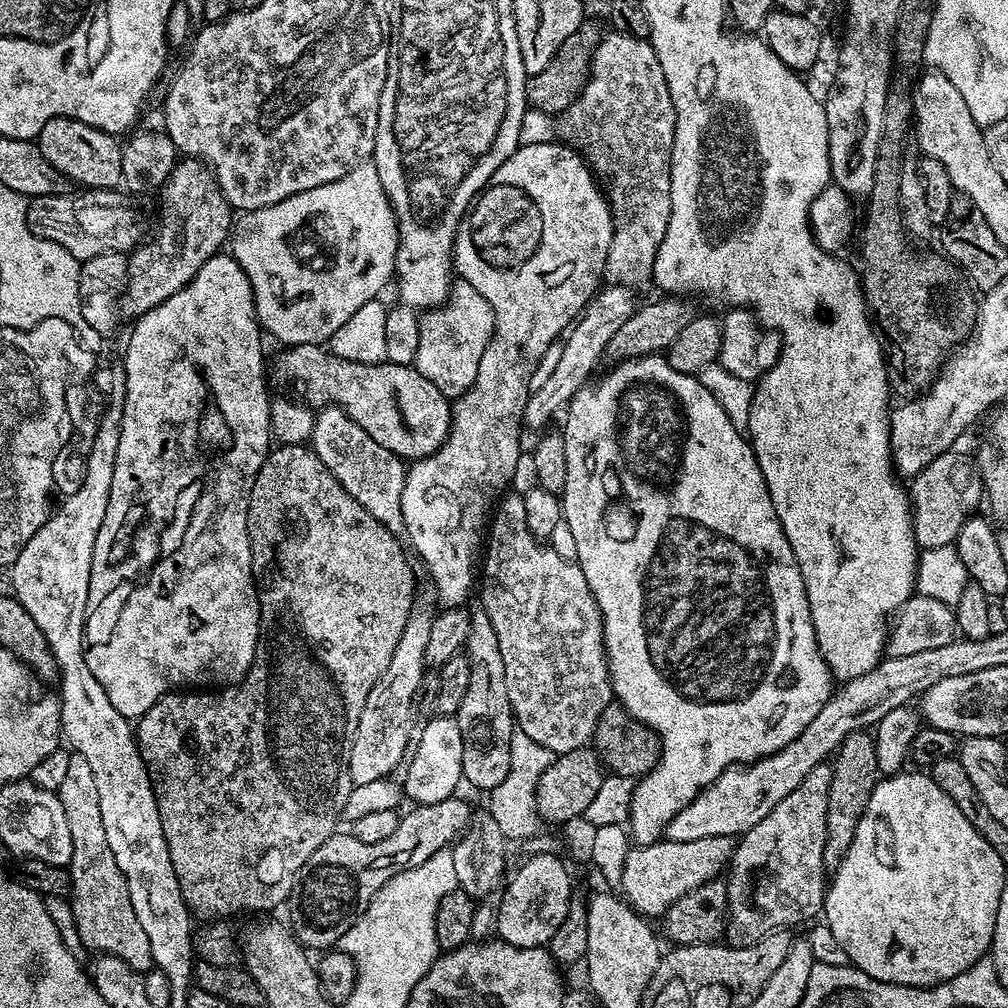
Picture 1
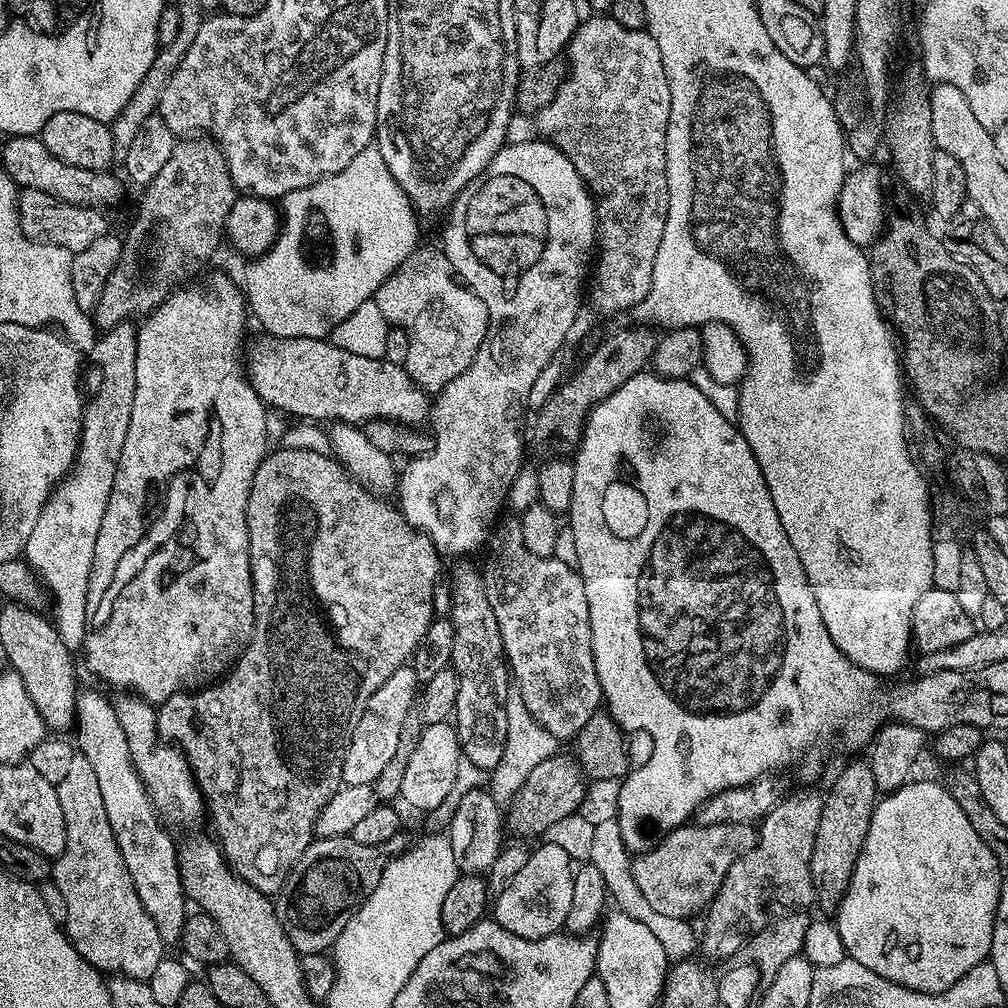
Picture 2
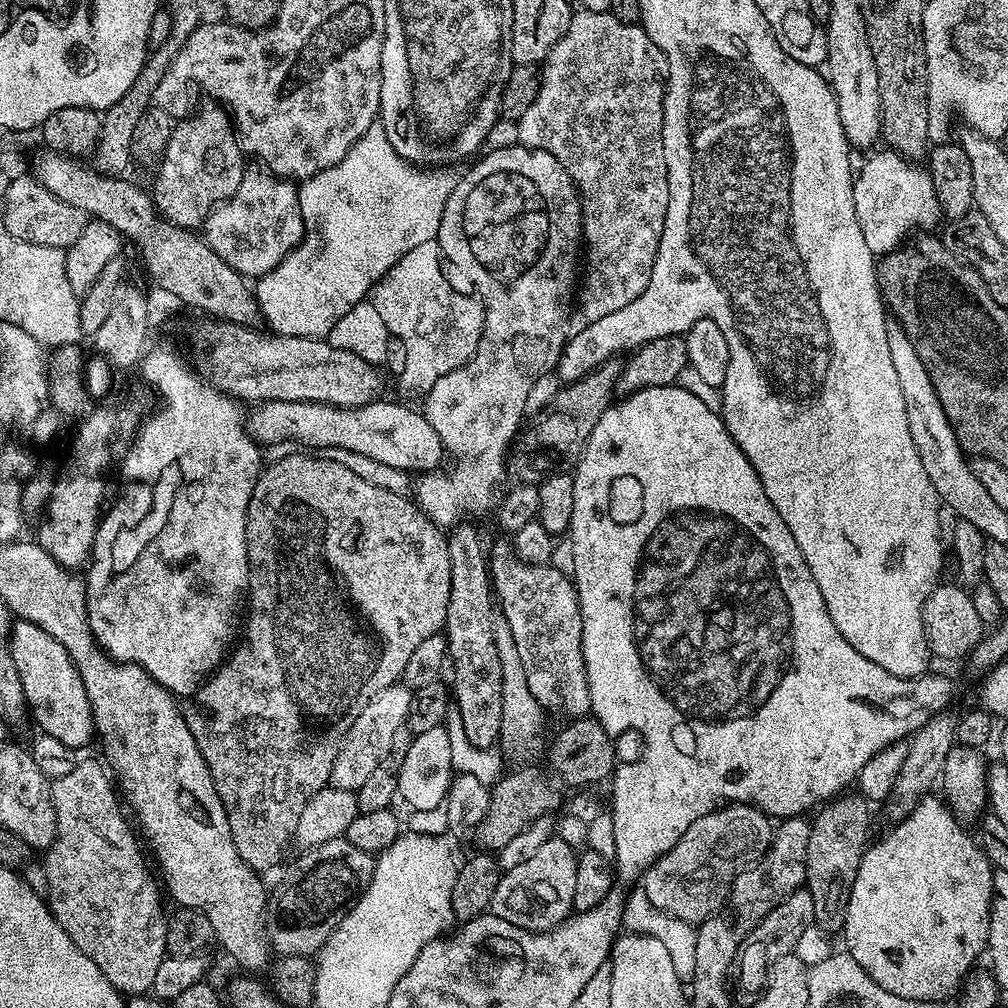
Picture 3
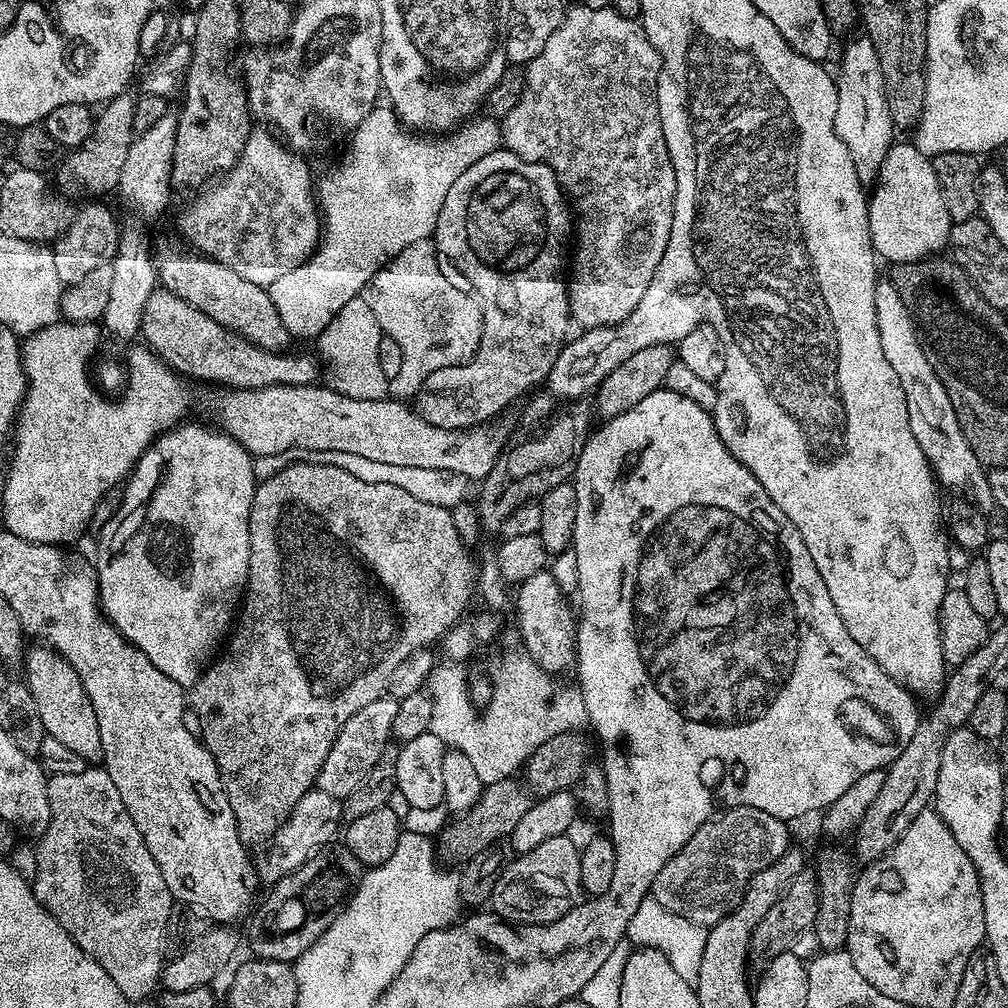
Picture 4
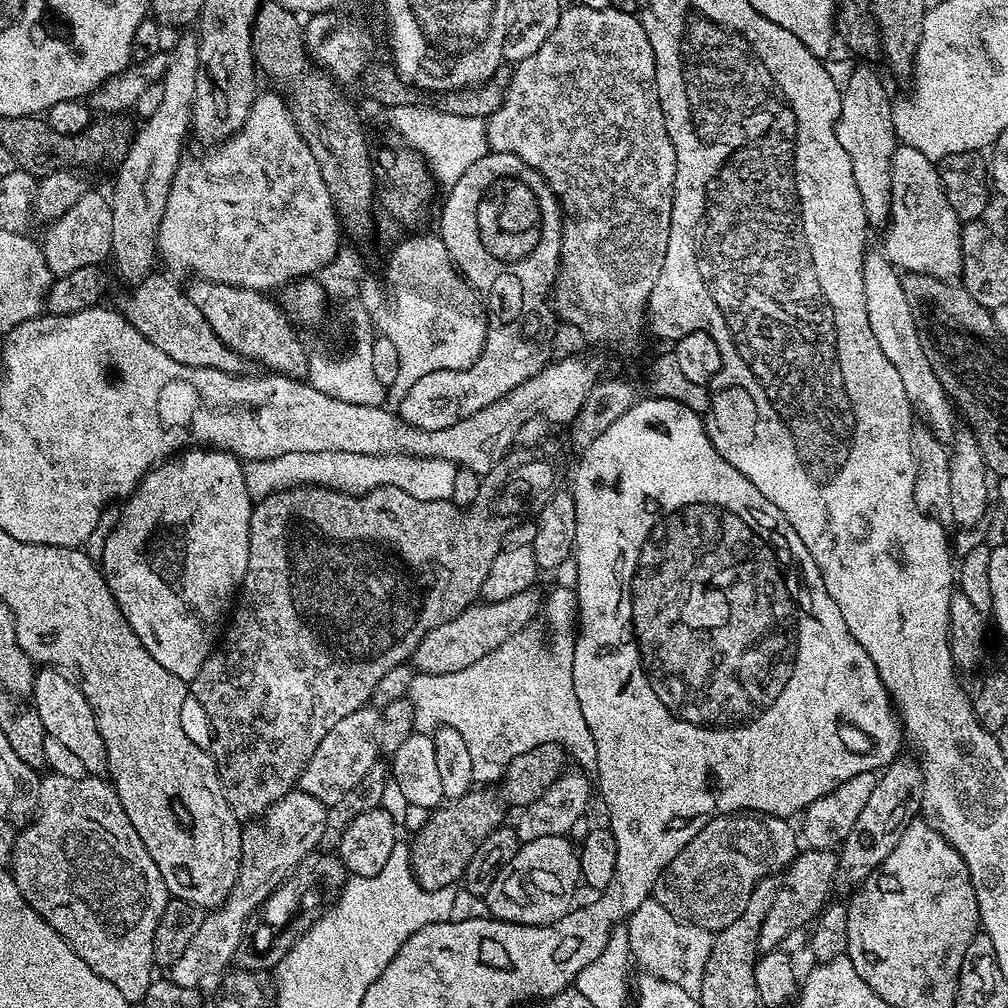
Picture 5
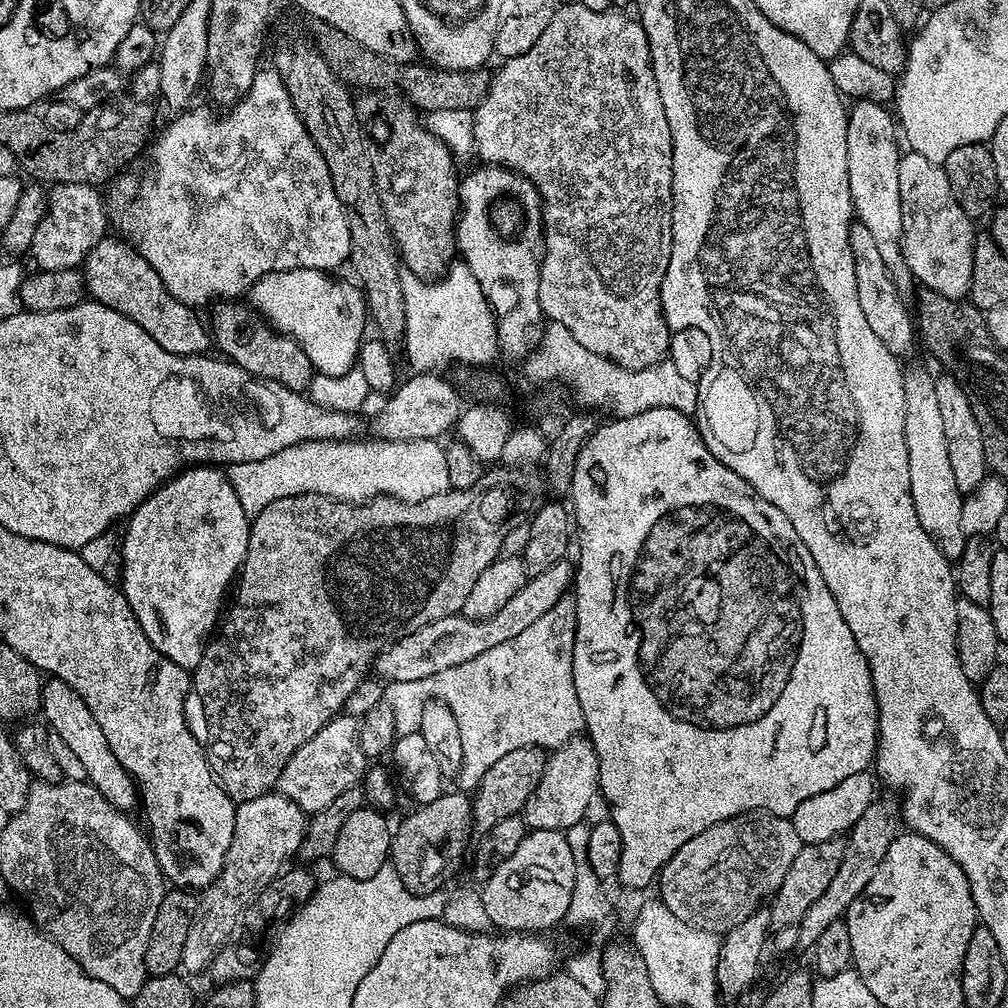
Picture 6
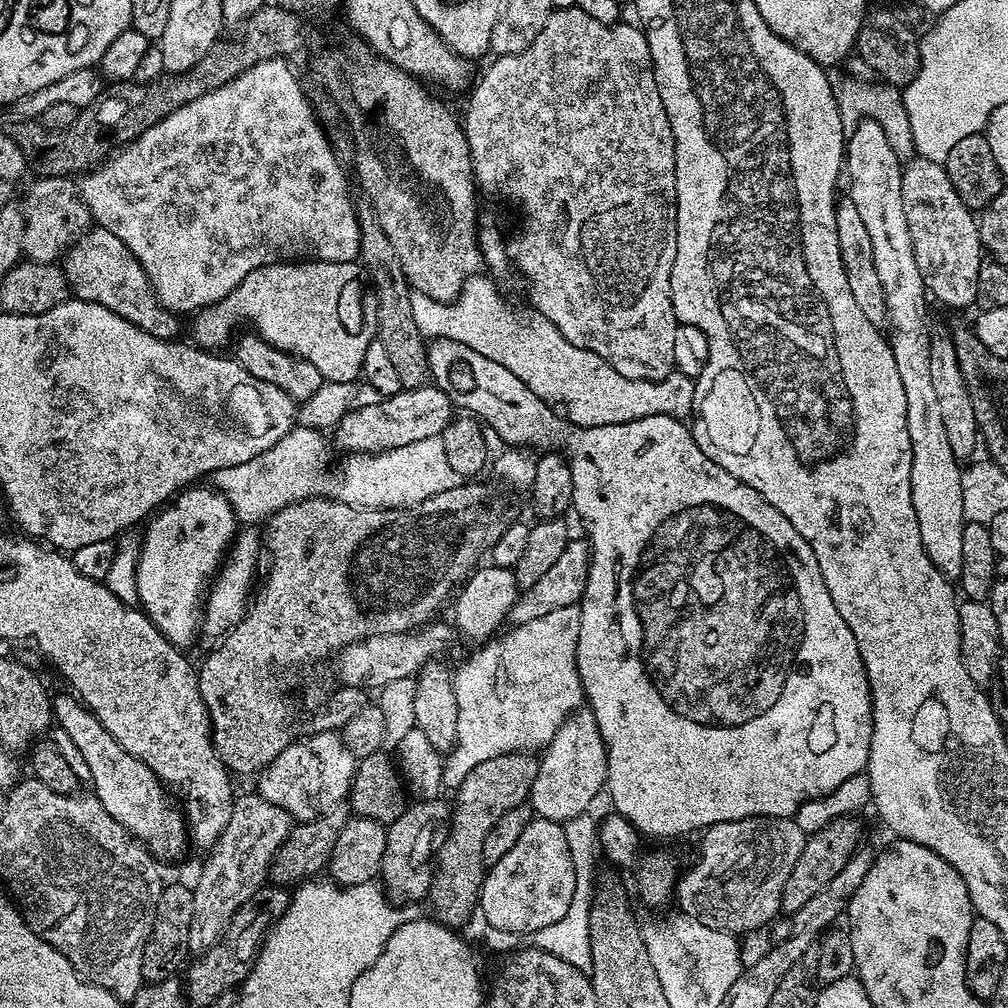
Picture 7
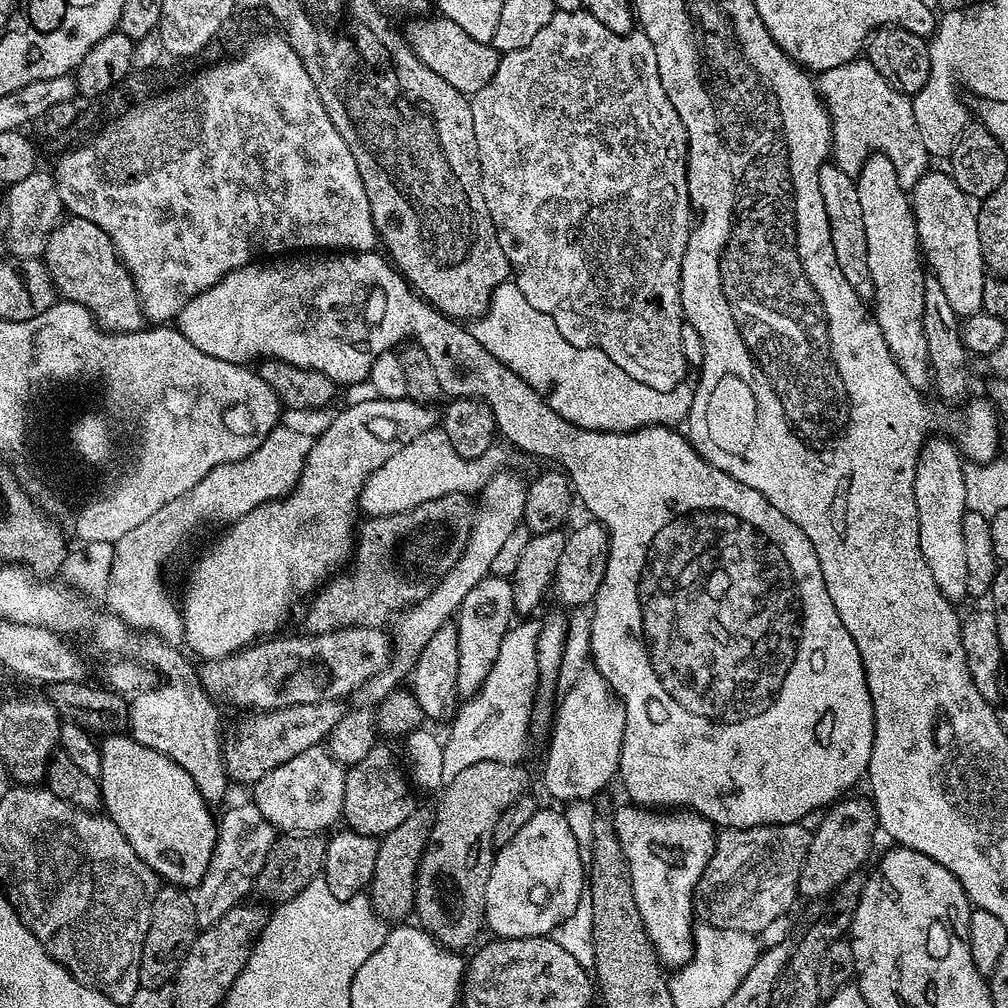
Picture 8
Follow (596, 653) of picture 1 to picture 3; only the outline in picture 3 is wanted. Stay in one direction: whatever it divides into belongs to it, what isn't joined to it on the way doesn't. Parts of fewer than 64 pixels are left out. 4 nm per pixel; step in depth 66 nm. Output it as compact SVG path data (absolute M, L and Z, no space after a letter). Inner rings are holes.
M511 543L496 544L490 548L491 585L498 610L510 624L510 631L514 634L515 645L522 666L525 667L525 678L529 684L530 694L544 709L545 713L557 712L567 718L579 718L589 715L590 686L586 678L584 665L584 651L582 650L582 614L580 613L580 599L576 597L575 583L569 573L560 572L551 563L527 564L516 556Z

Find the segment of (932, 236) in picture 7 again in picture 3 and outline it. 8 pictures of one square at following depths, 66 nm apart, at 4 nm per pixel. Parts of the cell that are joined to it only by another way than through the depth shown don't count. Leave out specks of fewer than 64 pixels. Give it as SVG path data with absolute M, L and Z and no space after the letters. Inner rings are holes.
M873 151L873 156L861 168L859 165L852 181L856 225L860 227L862 238L866 238L866 246L870 246L872 255L877 258L899 248L909 234L917 230L935 229L932 227L942 220L940 203L927 167L904 159L897 152L883 151Z

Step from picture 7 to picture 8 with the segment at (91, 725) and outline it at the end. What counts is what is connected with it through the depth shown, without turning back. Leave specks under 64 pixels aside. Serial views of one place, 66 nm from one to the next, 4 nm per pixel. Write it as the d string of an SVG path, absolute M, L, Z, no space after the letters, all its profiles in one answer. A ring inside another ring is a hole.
M108 734L101 740L98 779L108 819L122 830L130 846L134 846L134 854L161 881L185 890L195 889L210 866L216 845L218 820L208 809L209 801L202 798L192 775L158 750L142 746L128 734Z

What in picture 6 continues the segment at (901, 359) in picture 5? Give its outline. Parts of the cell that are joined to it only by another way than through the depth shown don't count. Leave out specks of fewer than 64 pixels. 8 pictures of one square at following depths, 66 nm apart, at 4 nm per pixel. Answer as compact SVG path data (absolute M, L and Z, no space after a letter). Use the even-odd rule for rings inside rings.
M853 223L850 230L850 250L854 254L854 278L858 282L858 303L862 306L862 314L870 330L882 341L882 346L890 350L898 358L912 348L912 343L917 343L918 332L914 327L913 315L904 309L905 297L894 286L891 274L886 270L886 262L882 262L882 253L878 251L878 242L866 230L866 226Z

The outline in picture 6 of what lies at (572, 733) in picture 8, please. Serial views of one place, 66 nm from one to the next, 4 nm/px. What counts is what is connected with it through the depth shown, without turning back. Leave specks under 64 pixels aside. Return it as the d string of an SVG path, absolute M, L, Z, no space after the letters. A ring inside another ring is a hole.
M578 735L548 756L548 765L544 767L542 778L522 813L524 823L529 829L566 832L570 826L581 823L587 817L585 814L593 798L597 797L599 786L598 754L591 740Z

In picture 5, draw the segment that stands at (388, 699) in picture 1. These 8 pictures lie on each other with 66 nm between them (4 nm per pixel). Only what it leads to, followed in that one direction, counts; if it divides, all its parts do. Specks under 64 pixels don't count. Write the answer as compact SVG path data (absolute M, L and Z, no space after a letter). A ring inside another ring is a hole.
M365 706L359 708L354 714L346 714L342 722L337 722L334 730L322 738L318 744L318 750L310 758L310 762L302 770L298 781L299 791L318 798L326 806L331 806L346 794L378 762L378 737L380 734L381 713L375 707Z

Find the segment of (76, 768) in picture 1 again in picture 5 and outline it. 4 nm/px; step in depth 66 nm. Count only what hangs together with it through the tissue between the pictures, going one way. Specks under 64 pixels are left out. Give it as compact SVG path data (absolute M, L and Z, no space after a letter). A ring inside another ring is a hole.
M48 774L48 777L45 775L40 782L38 808L34 813L34 819L28 826L29 828L21 836L19 833L15 837L10 857L10 871L18 890L22 890L28 905L39 916L46 918L46 922L50 922L50 926L54 926L54 930L58 930L58 934L62 934L62 938L75 950L78 958L82 958L82 962L86 962L86 966L90 966L90 970L94 970L94 974L106 978L106 982L110 982L110 986L122 990L126 999L133 1002L143 1001L146 990L150 990L154 979L154 973L152 973L152 968L154 969L156 964L154 932L158 930L162 910L166 910L170 897L158 866L154 866L154 858L150 858L150 850L146 850L146 846L142 846L142 838L138 838L138 830L134 830L134 826L130 826L130 818L126 818L126 810L122 810L122 802L118 798L115 787L104 776L87 774L84 778L66 778L55 774Z

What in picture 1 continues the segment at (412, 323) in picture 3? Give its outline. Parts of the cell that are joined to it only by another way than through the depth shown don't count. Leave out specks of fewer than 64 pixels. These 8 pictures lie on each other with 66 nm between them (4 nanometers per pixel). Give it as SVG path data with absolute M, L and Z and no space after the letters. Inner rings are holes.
M457 279L448 299L425 316L428 317L420 320L414 366L422 374L422 378L430 378L430 382L434 382L434 386L438 386L444 396L460 396L471 386L474 378L478 378L482 354L486 354L486 348L494 334L494 310L490 302L486 302L486 298L482 298L482 294L478 294L474 286L470 286L470 282Z

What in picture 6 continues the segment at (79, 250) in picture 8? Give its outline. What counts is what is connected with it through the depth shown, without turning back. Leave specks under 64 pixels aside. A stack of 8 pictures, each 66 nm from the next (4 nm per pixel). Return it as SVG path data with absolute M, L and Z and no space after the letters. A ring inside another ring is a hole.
M105 238L88 251L82 265L87 295L97 304L110 306L110 310L118 310L118 314L126 314L126 318L138 322L138 326L142 326L162 350L170 350L170 354L199 356L207 353L210 332L205 321L203 324L196 317L197 309L174 299L166 286L162 286L158 270L154 270L154 266L150 266L131 243L120 240Z

